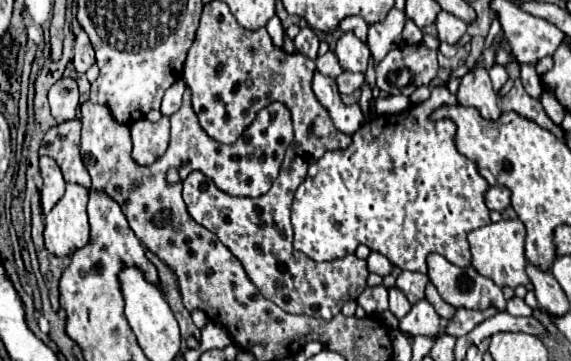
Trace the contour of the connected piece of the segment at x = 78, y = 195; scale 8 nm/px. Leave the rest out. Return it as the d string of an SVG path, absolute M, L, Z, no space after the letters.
M66 184L66 194L46 216L44 240L50 254L70 256L88 244L88 190L80 184Z

